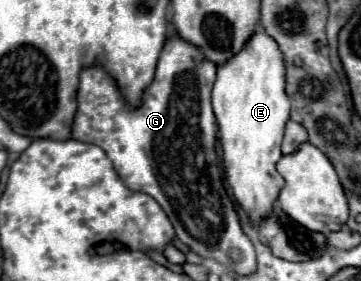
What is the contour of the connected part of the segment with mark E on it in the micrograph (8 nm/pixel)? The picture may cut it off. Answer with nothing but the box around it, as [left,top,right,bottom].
[212,25,290,223]

